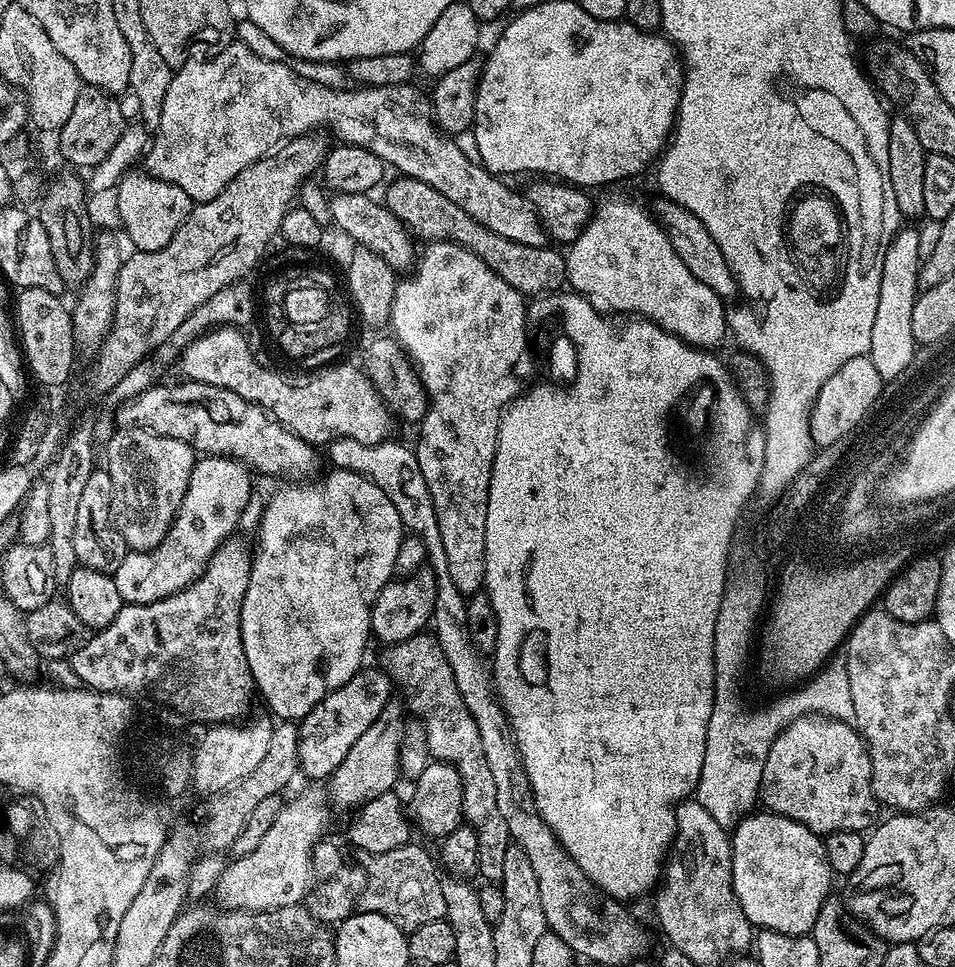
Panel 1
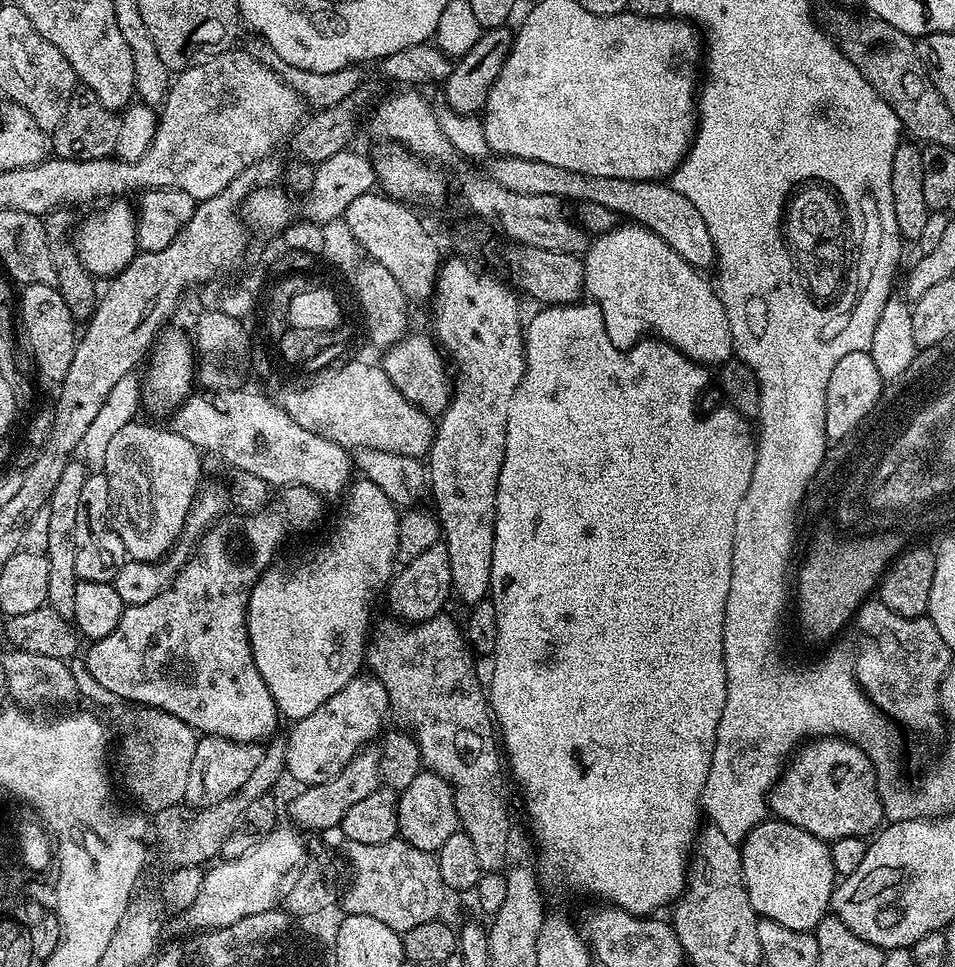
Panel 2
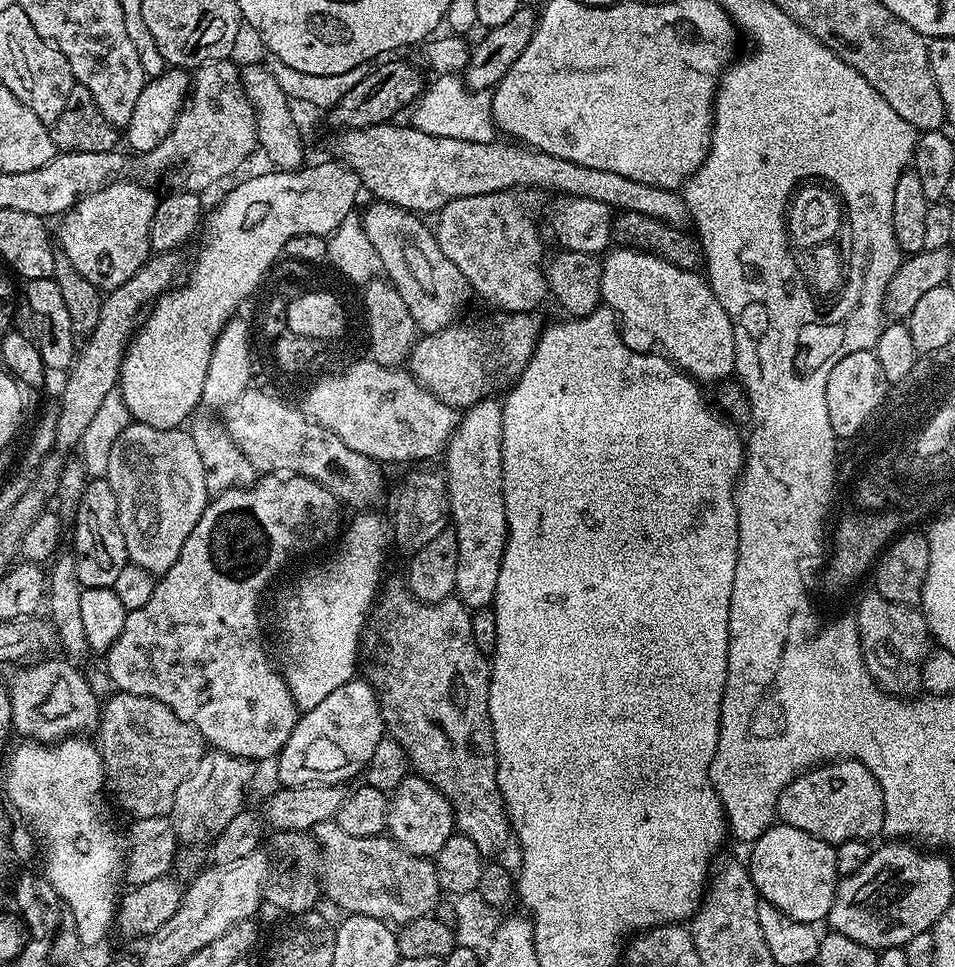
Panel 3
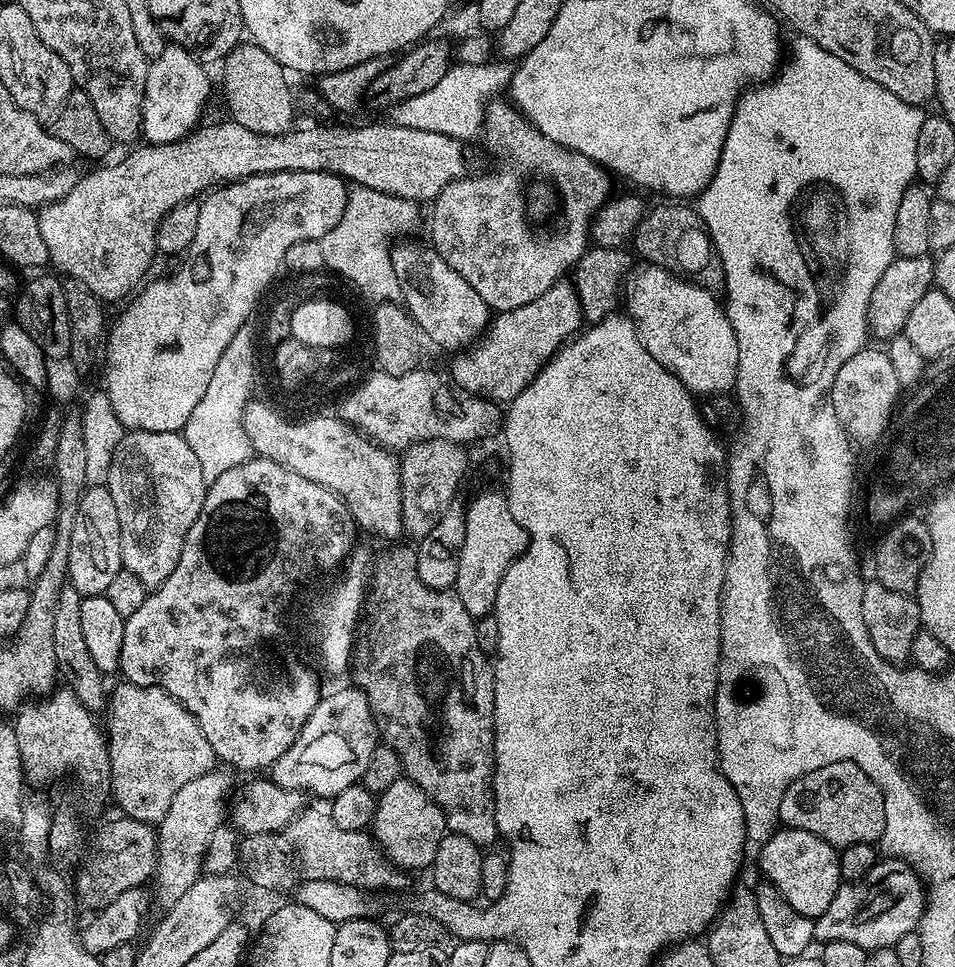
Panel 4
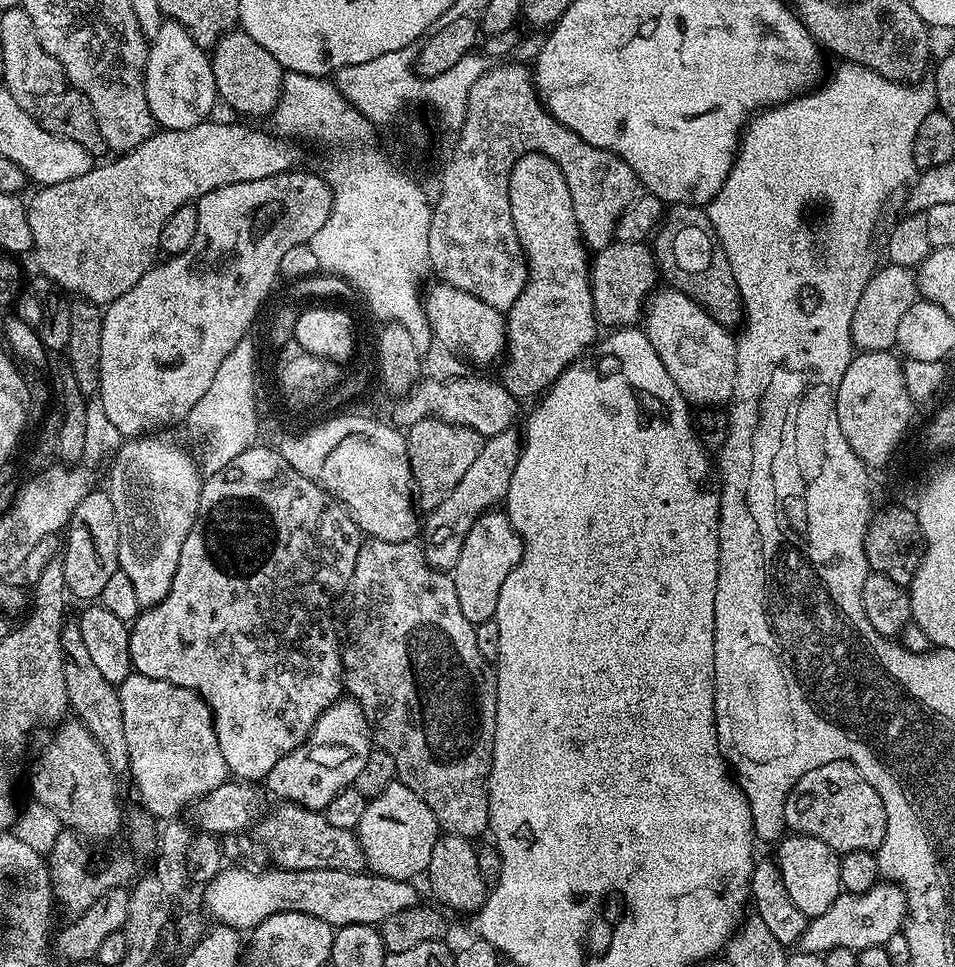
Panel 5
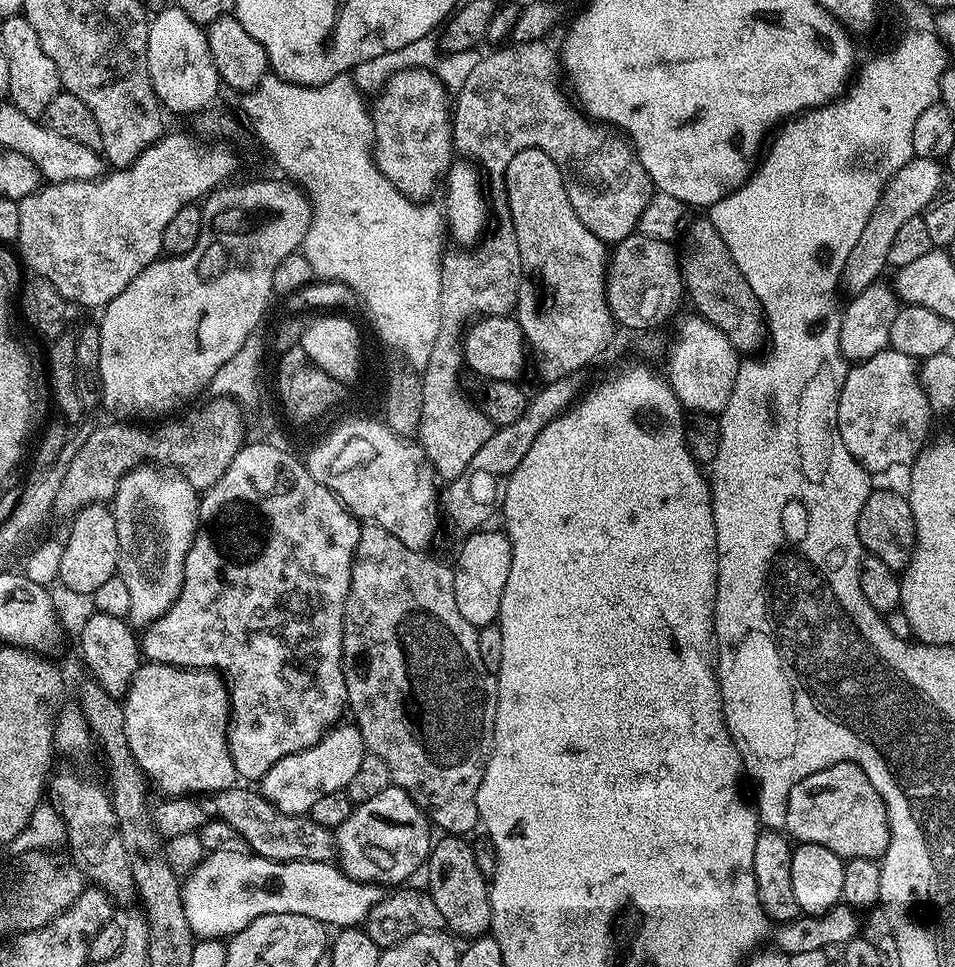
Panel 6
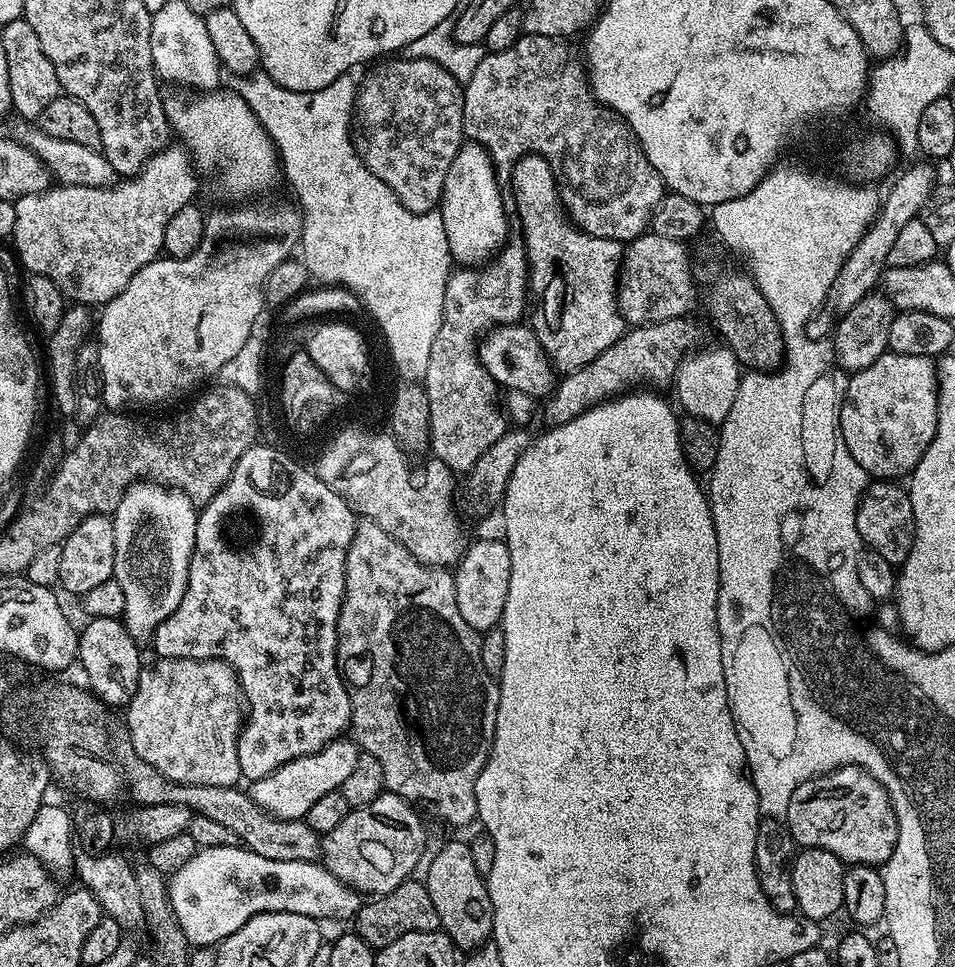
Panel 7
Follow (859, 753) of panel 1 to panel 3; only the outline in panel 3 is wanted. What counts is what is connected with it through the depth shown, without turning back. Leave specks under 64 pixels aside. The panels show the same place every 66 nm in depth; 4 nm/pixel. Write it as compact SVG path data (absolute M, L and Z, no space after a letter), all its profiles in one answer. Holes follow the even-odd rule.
M834 760L825 762L815 768L803 772L782 794L776 803L776 814L781 824L789 824L798 830L806 830L806 834L814 834L814 838L826 841L830 845L838 845L847 840L871 841L872 836L880 836L884 831L884 799L882 790L866 770L866 766L857 760Z

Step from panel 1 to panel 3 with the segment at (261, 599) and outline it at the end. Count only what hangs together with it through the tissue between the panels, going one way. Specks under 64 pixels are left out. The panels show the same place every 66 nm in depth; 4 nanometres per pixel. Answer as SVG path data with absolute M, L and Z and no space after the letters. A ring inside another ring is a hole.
M376 510L361 511L349 524L347 521L335 545L336 553L321 568L310 569L281 602L280 616L272 620L272 636L276 639L274 660L282 669L284 681L297 709L307 710L318 706L318 702L324 701L332 691L338 690L338 686L342 686L357 675L364 621L368 619L368 614L377 599L378 589L381 587L380 575L384 572L388 544L390 548L390 528L385 517L383 520Z

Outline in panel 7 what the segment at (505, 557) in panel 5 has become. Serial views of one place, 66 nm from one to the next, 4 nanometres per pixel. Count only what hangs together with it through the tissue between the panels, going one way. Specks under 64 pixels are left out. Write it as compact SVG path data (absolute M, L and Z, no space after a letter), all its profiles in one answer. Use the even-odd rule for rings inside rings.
M503 539L476 540L469 543L464 557L455 565L454 594L458 598L458 614L477 634L489 632L503 621L506 594L510 590L510 550Z

